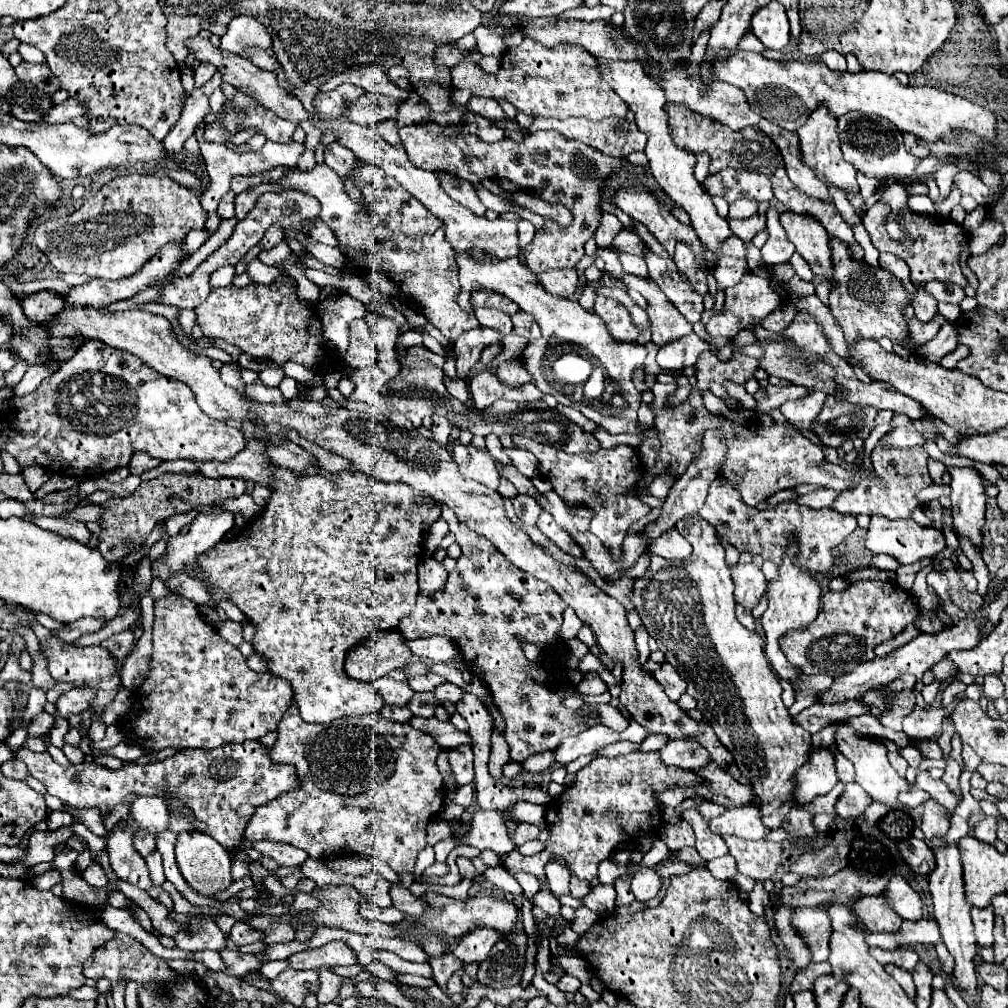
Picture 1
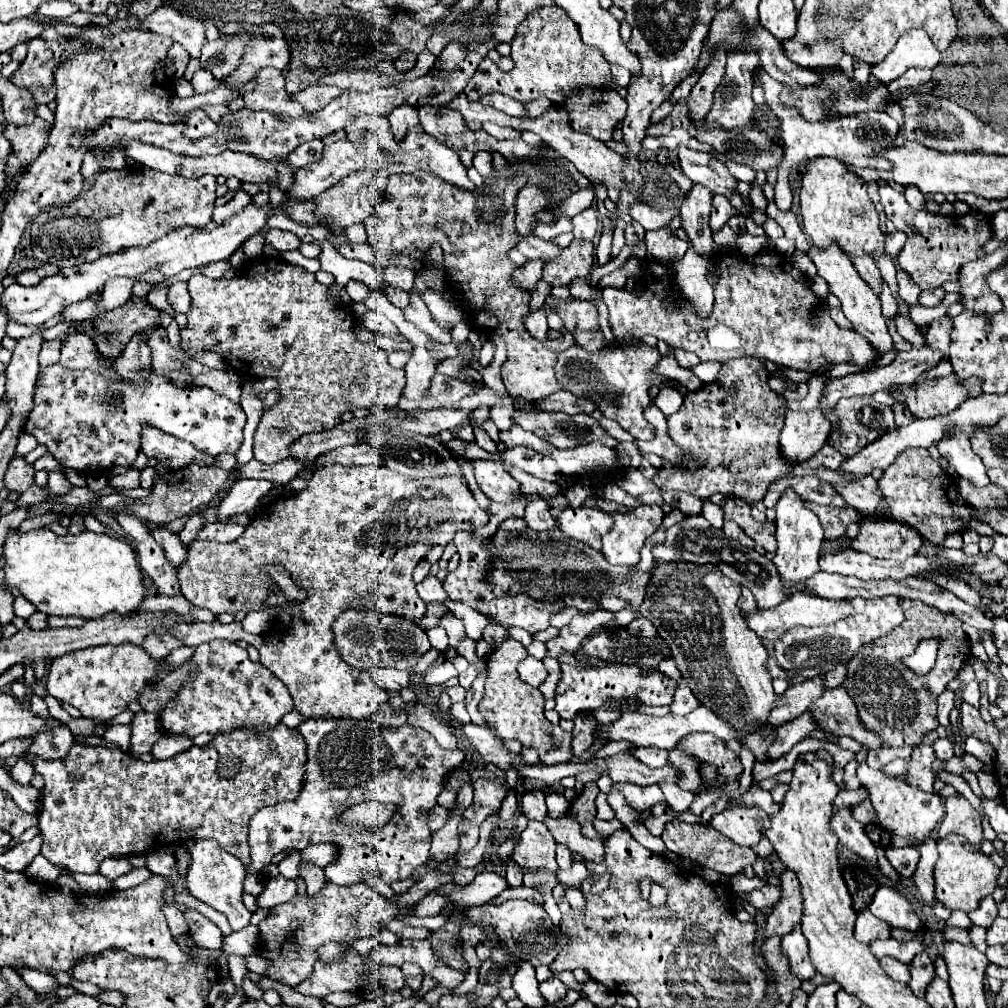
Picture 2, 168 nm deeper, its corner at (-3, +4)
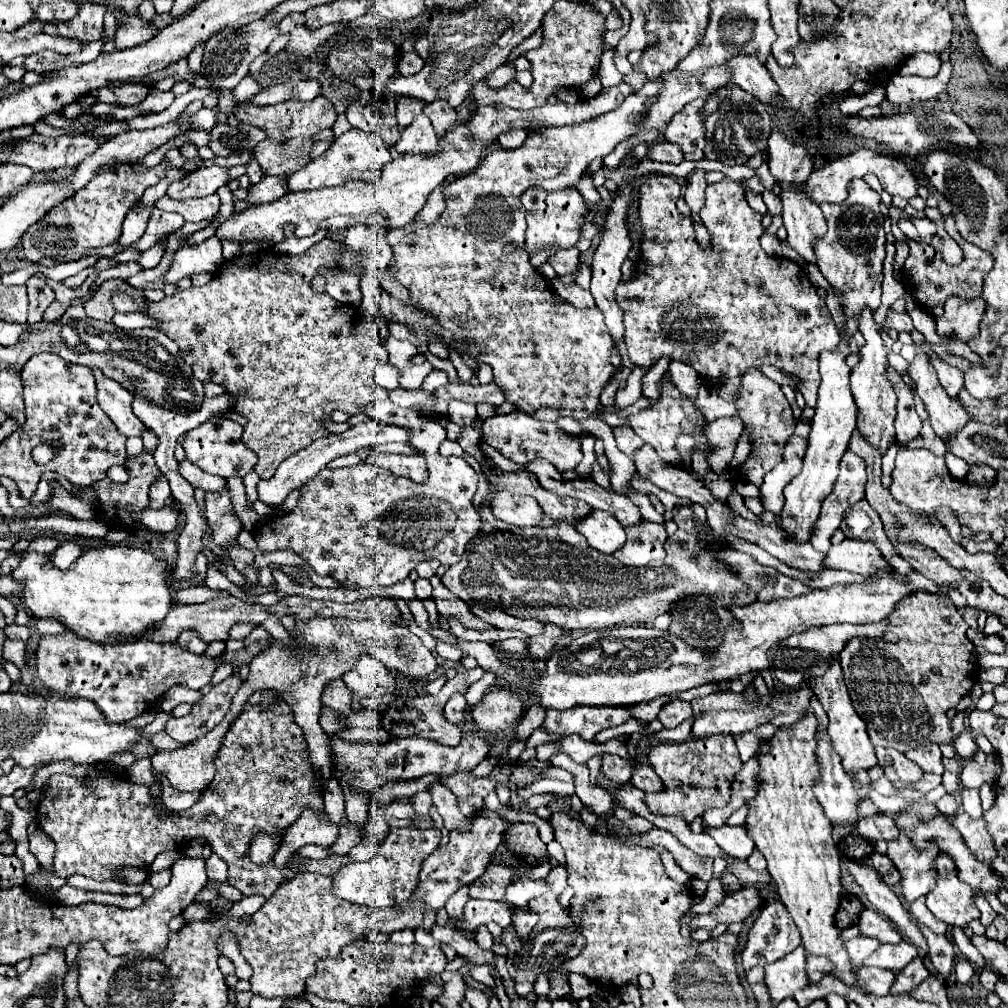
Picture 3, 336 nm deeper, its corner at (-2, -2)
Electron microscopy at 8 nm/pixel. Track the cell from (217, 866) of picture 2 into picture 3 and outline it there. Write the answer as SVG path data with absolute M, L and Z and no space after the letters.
M211 854L207 858L207 874L215 882L227 882L227 864L217 854Z

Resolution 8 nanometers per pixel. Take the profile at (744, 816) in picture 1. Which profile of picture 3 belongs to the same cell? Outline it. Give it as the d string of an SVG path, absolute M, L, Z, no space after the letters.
M746 825L743 826L719 826L719 828L709 828L707 830L711 838L717 842L719 848L723 848L727 854L747 860L755 848L755 842L749 838Z

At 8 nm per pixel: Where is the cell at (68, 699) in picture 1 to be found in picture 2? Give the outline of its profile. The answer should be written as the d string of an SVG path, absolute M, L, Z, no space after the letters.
M62 724L62 726L56 726L54 730L40 732L34 738L34 742L28 748L28 752L38 754L42 758L56 760L56 758L62 758L70 750L72 744L74 744L74 736L72 736L70 728L66 724Z

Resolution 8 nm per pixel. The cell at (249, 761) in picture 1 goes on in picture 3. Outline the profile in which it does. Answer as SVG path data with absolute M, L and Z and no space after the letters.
M285 700L271 704L267 710L261 710L259 706L247 706L231 726L231 732L225 736L225 742L221 744L215 762L217 762L215 780L203 790L201 800L191 810L173 816L157 814L153 808L155 800L151 800L151 796L147 794L147 786L135 784L123 776L99 776L99 778L73 778L65 774L51 776L49 786L45 790L45 798L37 808L37 822L57 846L55 862L53 862L55 874L61 878L81 874L93 880L113 880L115 872L123 868L141 868L141 870L149 868L157 854L165 850L177 850L185 846L185 842L203 836L213 846L213 852L227 862L229 884L233 888L241 890L243 896L259 894L271 898L271 894L283 882L293 880L297 876L297 870L293 866L303 862L305 858L293 852L283 868L277 868L273 860L269 860L267 864L255 864L249 856L249 846L253 838L257 834L279 836L287 832L305 808L311 808L317 814L323 810L323 796L319 788L315 788L315 774L313 774L313 766L309 764L307 742L303 730L295 722L295 714L291 706Z

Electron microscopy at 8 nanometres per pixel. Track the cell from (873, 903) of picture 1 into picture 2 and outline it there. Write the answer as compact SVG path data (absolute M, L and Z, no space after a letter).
M868 908L858 912L854 934L860 942L874 942L874 940L886 940L892 936L892 926L880 918L876 918Z

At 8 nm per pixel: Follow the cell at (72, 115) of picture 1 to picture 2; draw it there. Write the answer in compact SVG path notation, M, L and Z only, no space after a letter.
M36 118L32 124L26 126L4 122L4 136L12 142L14 148L14 156L8 158L8 178L12 178L12 174L16 174L22 164L30 164L38 158L38 154L48 144L52 128L54 124L42 118Z

